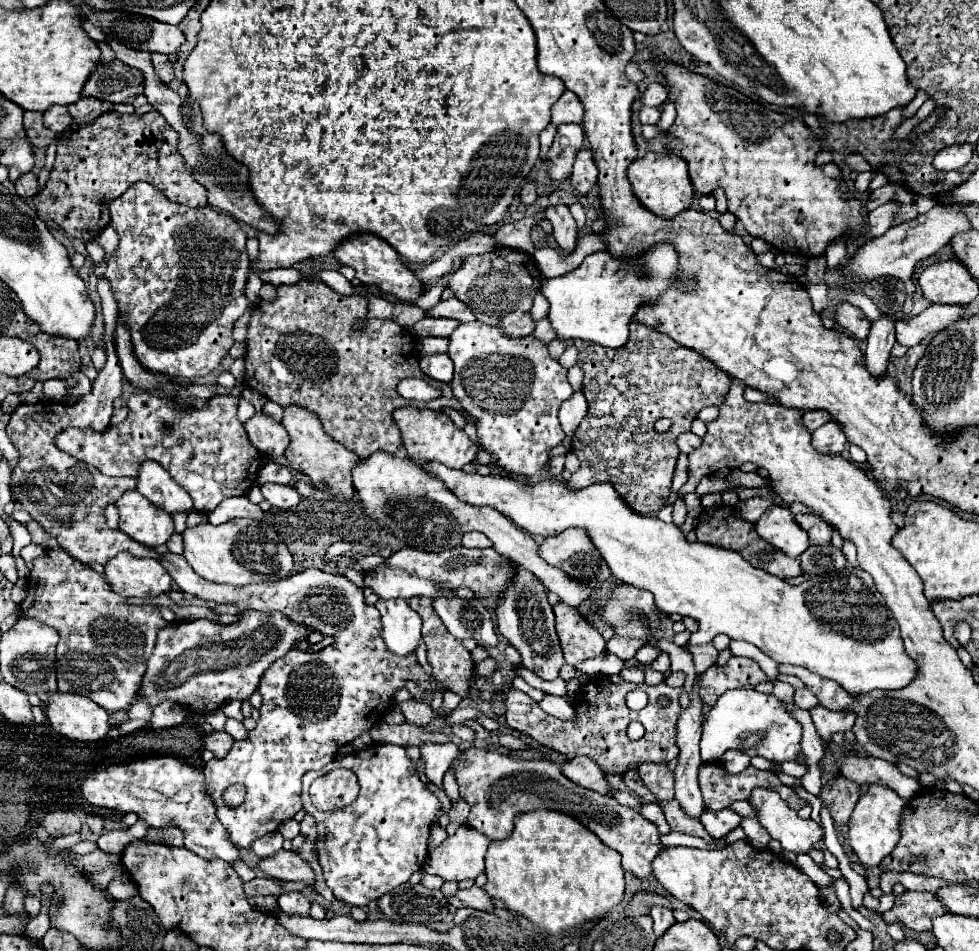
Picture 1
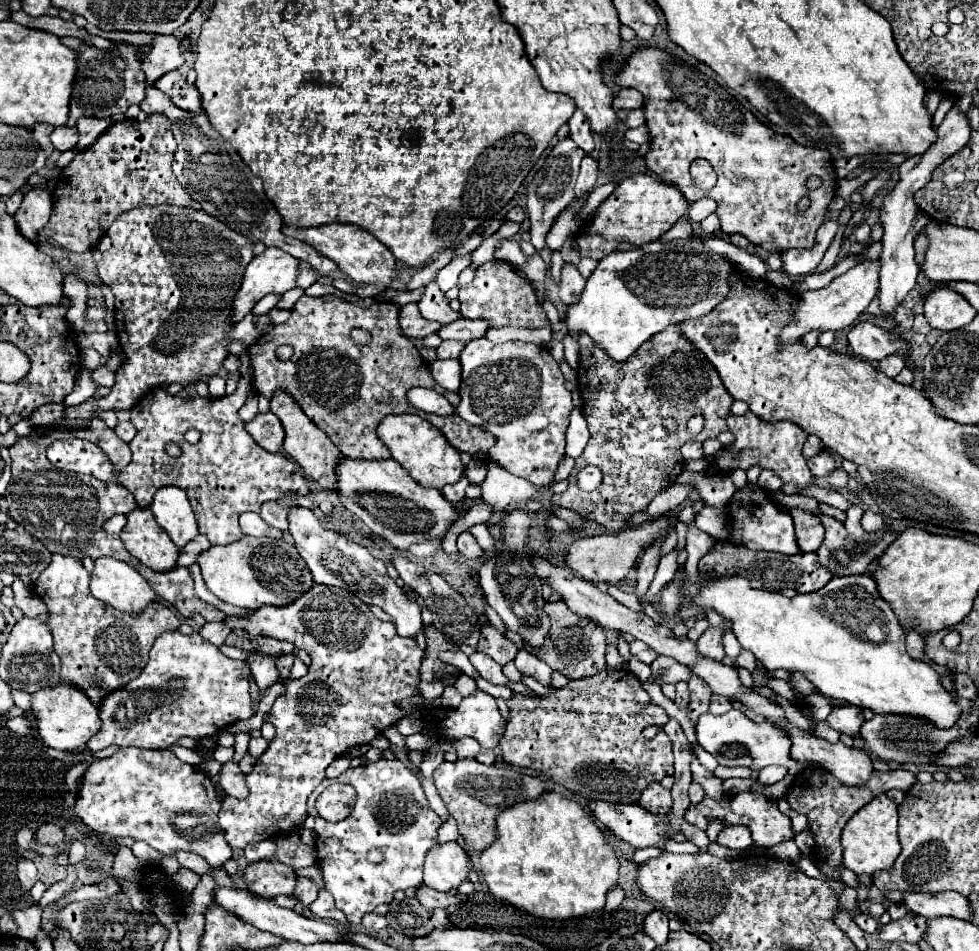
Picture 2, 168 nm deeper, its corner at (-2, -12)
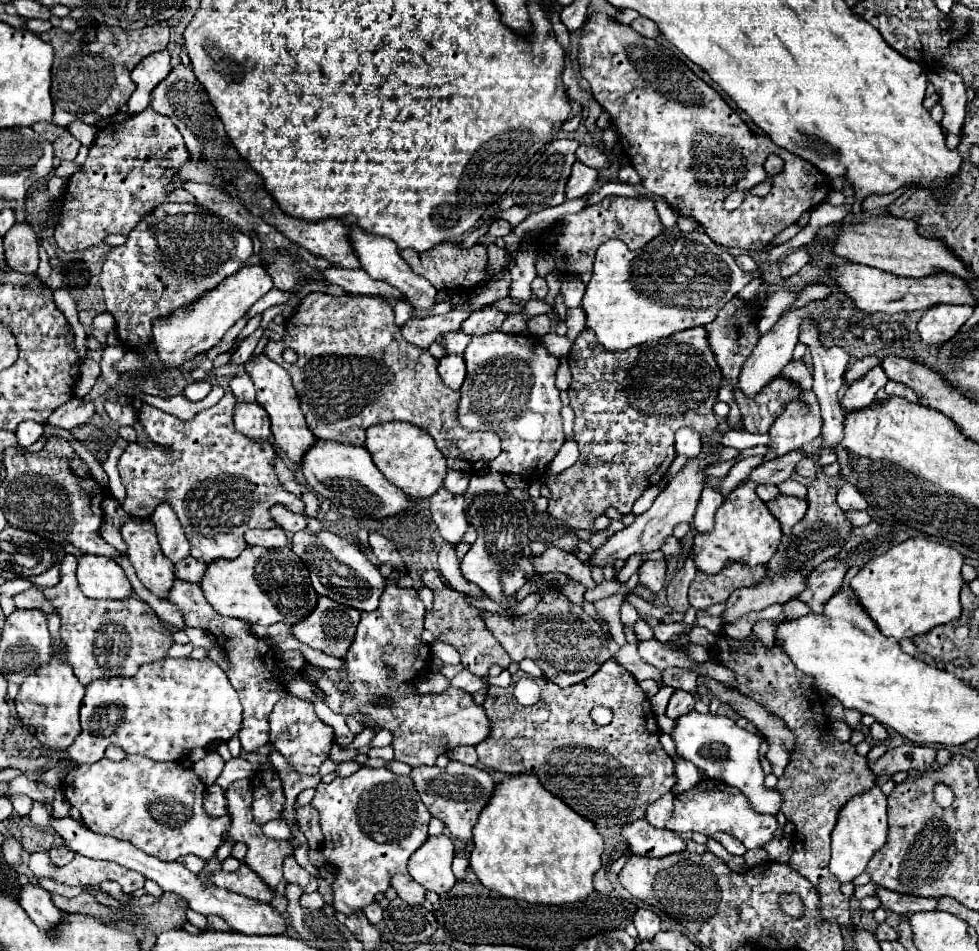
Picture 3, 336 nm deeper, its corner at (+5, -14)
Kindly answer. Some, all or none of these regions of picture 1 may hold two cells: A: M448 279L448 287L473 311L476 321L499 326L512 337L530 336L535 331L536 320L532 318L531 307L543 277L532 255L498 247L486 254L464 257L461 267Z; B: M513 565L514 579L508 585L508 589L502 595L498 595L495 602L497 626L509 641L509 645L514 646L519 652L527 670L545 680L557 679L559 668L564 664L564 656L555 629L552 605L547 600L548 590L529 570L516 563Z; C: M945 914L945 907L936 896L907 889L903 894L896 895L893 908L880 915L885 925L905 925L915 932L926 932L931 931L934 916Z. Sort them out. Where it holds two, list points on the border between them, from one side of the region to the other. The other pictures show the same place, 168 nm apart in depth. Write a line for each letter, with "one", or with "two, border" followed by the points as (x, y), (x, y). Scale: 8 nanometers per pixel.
A: one
B: one
C: one

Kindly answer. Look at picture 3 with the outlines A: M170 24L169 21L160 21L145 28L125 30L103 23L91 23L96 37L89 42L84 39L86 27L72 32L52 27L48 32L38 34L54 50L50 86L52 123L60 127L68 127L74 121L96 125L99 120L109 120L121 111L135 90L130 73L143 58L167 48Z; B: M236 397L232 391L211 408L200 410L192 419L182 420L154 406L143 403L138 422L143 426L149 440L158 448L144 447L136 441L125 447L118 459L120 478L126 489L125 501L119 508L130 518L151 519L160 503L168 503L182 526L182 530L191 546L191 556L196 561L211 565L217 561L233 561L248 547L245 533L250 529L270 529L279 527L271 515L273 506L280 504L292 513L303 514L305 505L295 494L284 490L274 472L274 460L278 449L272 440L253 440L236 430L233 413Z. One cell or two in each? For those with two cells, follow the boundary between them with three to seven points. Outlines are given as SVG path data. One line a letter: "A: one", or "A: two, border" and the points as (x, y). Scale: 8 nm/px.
A: one
B: one

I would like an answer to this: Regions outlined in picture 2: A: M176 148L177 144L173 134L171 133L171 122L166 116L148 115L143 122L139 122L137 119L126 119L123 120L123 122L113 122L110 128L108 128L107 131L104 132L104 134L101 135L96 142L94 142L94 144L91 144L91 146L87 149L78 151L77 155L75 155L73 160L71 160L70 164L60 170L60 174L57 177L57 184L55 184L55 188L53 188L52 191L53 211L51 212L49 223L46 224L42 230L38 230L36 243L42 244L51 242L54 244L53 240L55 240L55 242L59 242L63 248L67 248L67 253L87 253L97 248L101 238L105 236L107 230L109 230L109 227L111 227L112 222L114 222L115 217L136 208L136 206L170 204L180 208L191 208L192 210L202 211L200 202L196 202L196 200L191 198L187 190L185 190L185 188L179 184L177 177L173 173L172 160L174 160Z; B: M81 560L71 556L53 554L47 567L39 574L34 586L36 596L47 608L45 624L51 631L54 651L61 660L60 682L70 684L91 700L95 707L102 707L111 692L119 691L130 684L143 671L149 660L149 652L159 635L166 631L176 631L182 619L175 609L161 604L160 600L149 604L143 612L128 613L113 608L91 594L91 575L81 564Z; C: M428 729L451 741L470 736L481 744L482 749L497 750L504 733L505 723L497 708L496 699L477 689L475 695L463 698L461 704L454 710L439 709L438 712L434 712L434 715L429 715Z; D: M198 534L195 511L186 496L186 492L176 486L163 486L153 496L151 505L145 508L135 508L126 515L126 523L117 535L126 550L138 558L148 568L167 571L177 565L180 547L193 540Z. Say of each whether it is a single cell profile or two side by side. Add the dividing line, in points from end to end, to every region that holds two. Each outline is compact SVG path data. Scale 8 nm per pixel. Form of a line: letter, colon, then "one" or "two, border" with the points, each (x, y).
A: one
B: one
C: one
D: two, border (148, 507), (155, 521), (179, 547)

